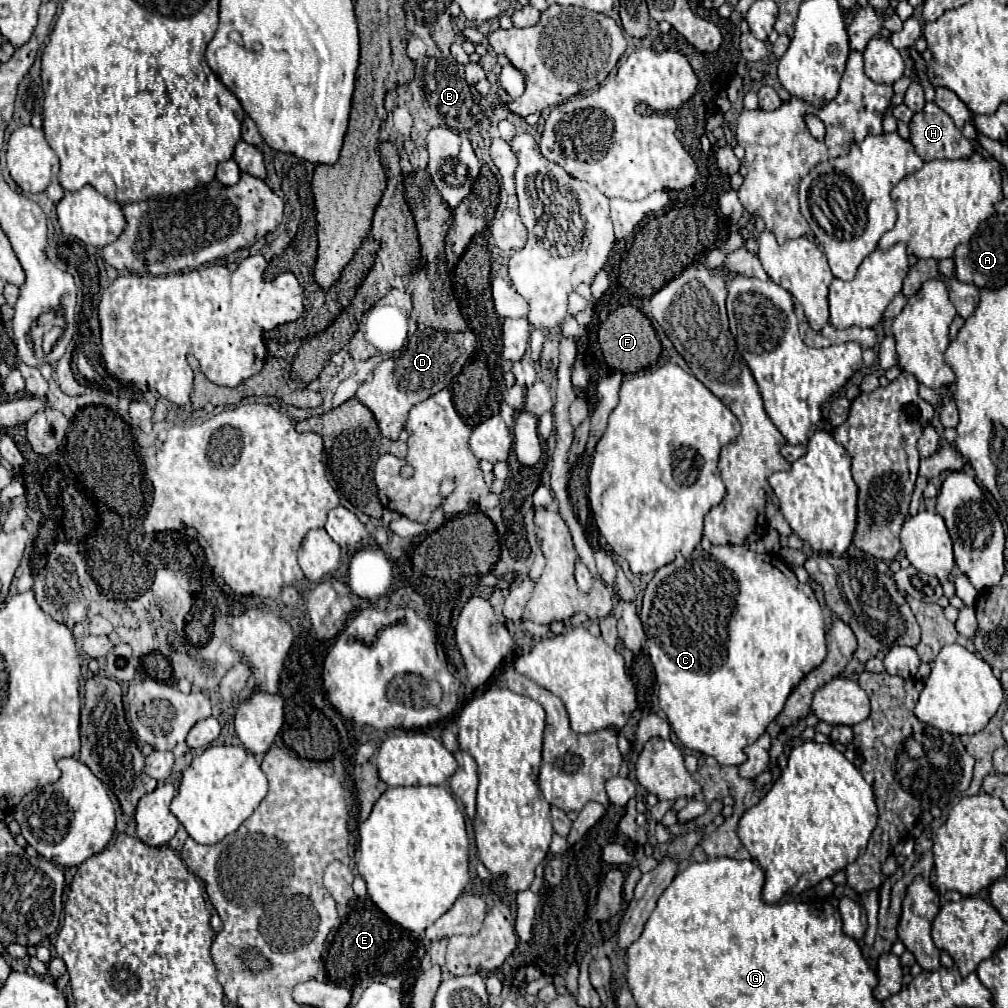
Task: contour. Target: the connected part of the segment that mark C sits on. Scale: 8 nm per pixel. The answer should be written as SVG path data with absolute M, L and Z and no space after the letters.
M714 546L708 554L700 550L696 556L702 560L702 564L694 564L694 552L686 560L678 556L672 564L660 568L656 576L650 580L644 592L644 604L640 610L640 620L644 624L646 640L648 640L648 654L654 664L656 680L658 680L658 698L660 708L666 712L670 728L680 738L680 742L696 752L702 752L706 756L714 756L720 764L726 766L740 766L746 760L744 748L754 744L768 728L768 724L782 712L786 698L794 690L794 686L816 666L822 664L826 658L826 640L824 640L824 618L820 604L808 584L802 584L796 580L794 572L786 566L786 562L776 554L756 554L748 550L746 546Z

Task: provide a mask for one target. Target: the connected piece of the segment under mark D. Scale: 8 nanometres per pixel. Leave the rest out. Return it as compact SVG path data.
M428 328L416 332L408 338L408 344L400 352L396 352L392 358L382 360L376 366L372 380L360 384L356 398L374 414L380 434L390 440L398 440L410 408L420 400L426 400L428 396L436 394L438 390L450 386L450 382L460 374L474 346L476 338L470 330L454 334Z

